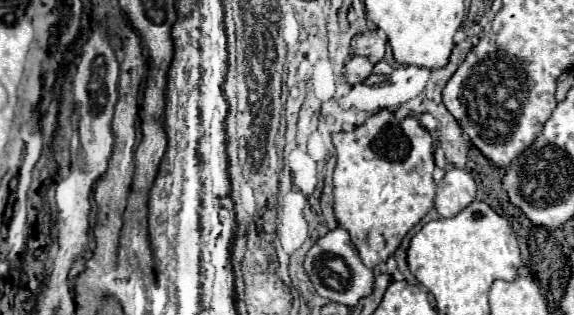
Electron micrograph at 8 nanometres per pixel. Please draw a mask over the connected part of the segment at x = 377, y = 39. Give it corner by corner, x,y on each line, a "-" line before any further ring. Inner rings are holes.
367,31
351,39
351,51
367,57
371,63
379,63
385,55
385,39
379,31

